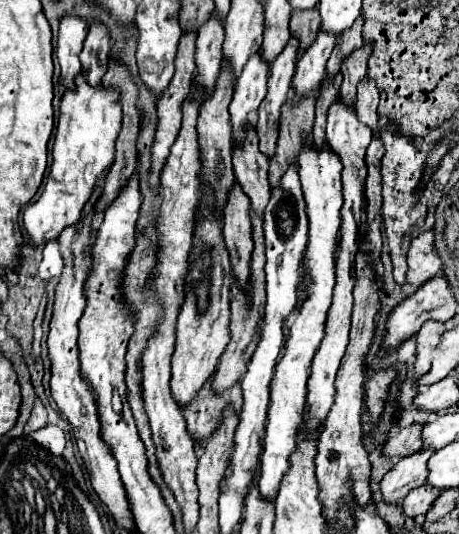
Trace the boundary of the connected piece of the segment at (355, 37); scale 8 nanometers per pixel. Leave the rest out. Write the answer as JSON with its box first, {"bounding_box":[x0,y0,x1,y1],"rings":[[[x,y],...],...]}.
{"bounding_box":[326,16,364,76],"rings":[[[358,16],[356,24],[350,30],[340,34],[338,44],[332,50],[332,56],[328,58],[328,68],[326,68],[328,76],[332,76],[332,74],[336,74],[340,70],[340,64],[342,64],[344,56],[348,56],[352,50],[356,50],[356,48],[360,48],[364,44],[364,40],[362,40],[362,24],[364,24],[364,16]]]}

